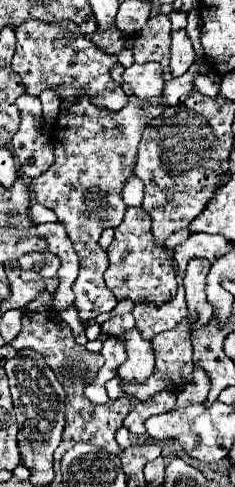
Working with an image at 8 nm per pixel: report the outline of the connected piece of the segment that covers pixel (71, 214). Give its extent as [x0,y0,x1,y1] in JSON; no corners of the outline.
[30,61,210,319]

